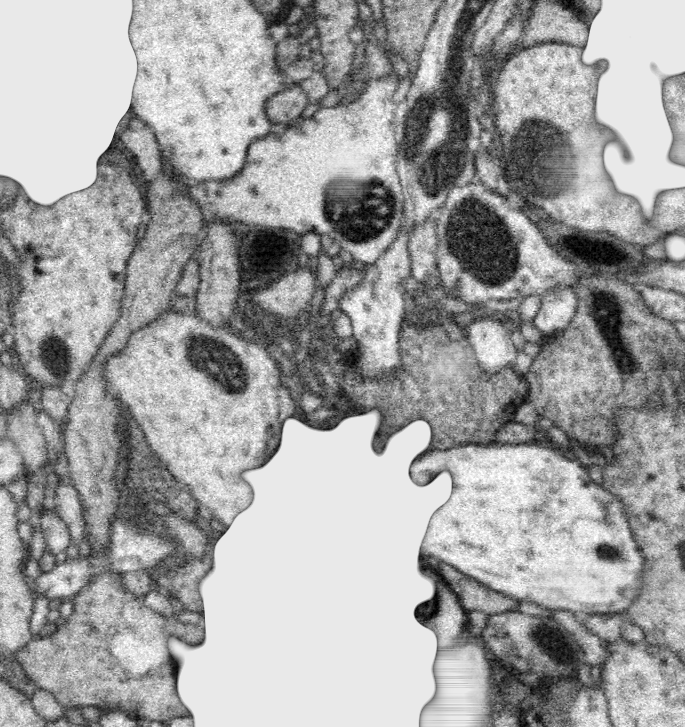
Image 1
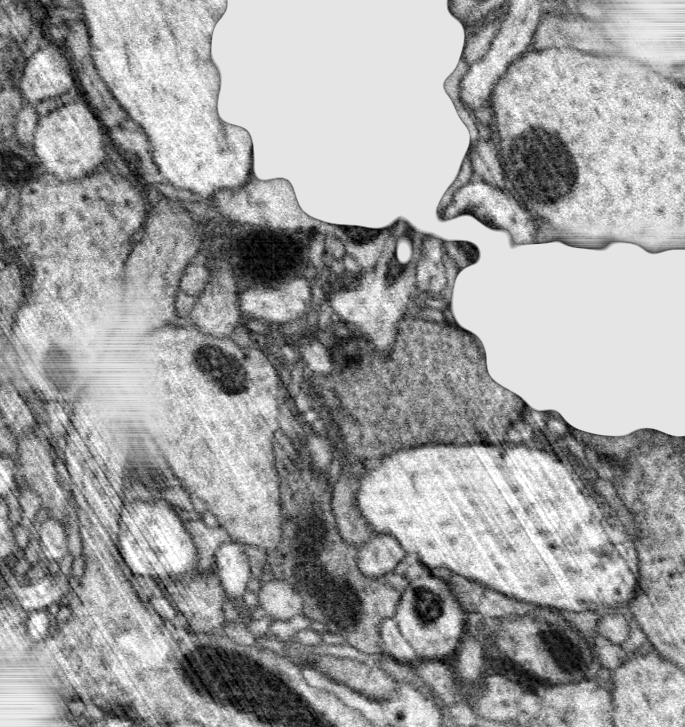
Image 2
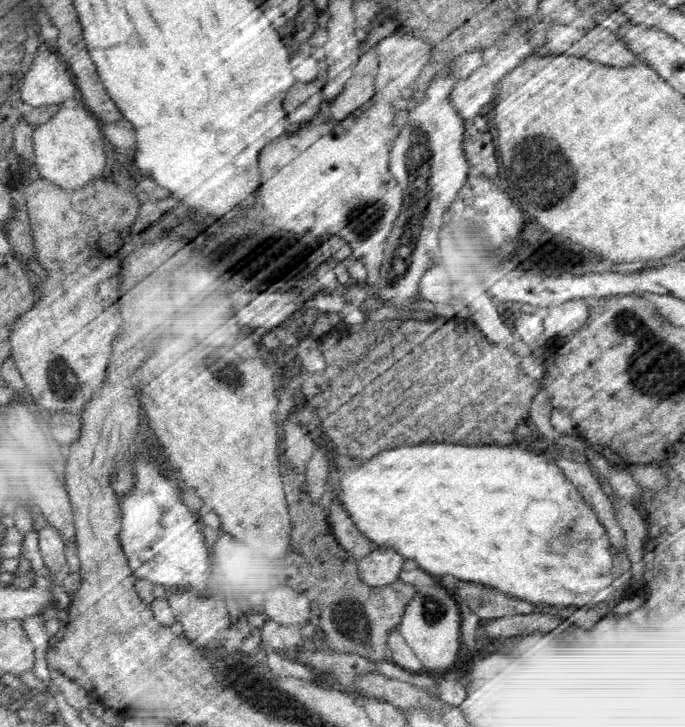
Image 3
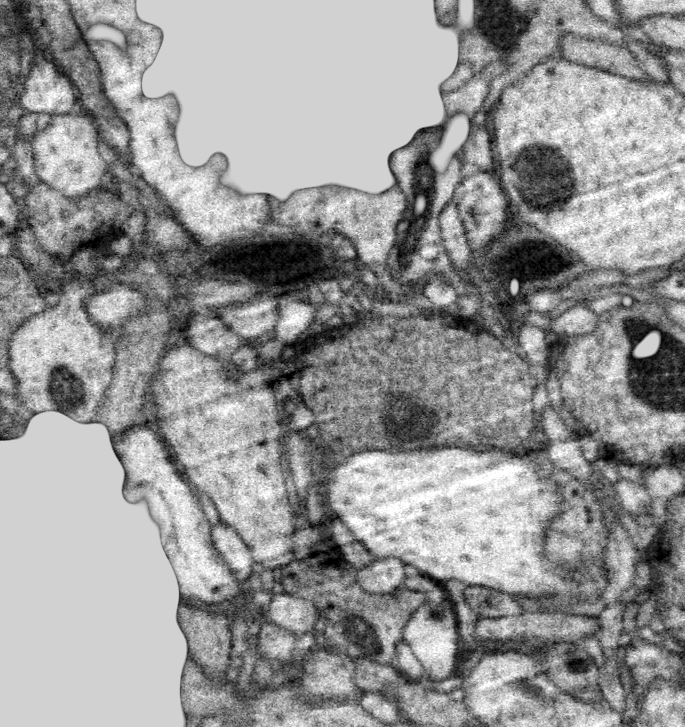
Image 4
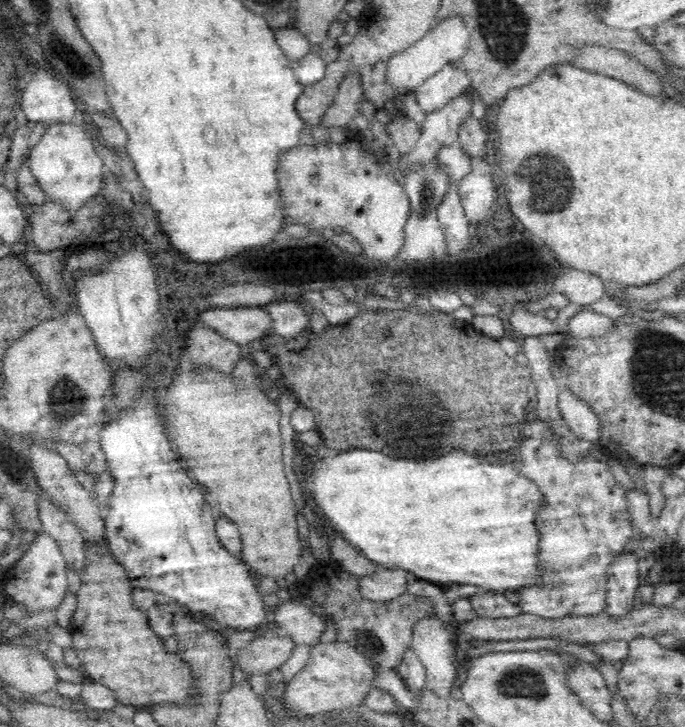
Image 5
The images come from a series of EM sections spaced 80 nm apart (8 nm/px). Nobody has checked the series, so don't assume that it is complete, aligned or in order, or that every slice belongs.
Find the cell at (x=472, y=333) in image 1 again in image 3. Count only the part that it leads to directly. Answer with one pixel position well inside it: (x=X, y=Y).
(x=466, y=286)

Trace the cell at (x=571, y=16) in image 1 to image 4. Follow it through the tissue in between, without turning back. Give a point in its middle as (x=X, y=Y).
(x=593, y=53)

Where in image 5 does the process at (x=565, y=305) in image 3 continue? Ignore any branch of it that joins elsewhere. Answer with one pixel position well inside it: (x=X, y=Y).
(x=587, y=325)

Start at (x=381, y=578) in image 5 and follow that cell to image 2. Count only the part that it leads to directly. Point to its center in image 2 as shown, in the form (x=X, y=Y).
(x=381, y=557)

